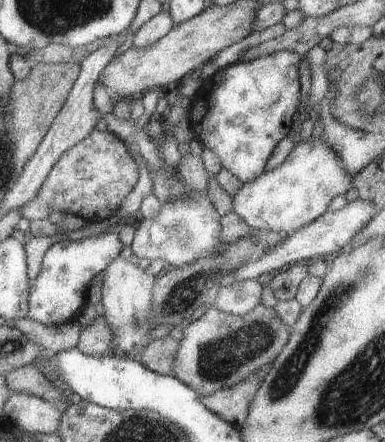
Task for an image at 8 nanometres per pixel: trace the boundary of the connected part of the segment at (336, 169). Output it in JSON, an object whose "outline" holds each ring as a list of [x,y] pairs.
{"outline":[[[306,138],[295,143],[293,149],[286,158],[273,170],[262,172],[251,182],[245,182],[241,188],[231,196],[231,210],[243,220],[248,228],[253,230],[275,230],[281,234],[289,234],[297,229],[313,222],[318,216],[321,216],[329,205],[329,202],[338,194],[345,194],[353,186],[353,176],[347,176],[345,170],[339,164],[337,154],[323,142],[323,138]]]}

